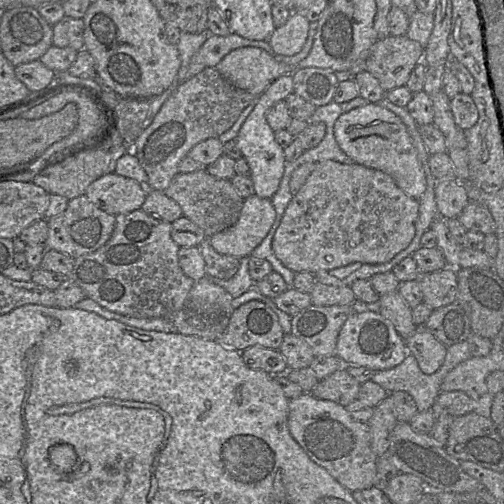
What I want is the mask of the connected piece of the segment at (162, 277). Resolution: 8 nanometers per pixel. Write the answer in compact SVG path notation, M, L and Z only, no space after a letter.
M142 209L134 210L130 213L115 215L116 225L110 239L96 251L83 255L74 260L74 267L66 279L74 281L86 294L86 297L91 298L102 307L126 316L136 318L162 318L172 315L173 313L188 306L188 295L195 281L184 274L178 263L178 246L171 237L171 223L163 221L145 213Z

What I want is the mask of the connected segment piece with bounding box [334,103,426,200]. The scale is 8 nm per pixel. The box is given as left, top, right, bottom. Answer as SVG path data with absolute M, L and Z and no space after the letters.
M367 103L337 118L334 137L353 163L388 174L408 196L420 199L426 189L425 173L406 126L394 113L380 104Z

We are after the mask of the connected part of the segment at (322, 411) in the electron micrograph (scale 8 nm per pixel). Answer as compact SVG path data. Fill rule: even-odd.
M311 393L290 399L289 430L309 458L351 493L376 486L379 457L371 447L369 425L353 419L342 405L317 399Z

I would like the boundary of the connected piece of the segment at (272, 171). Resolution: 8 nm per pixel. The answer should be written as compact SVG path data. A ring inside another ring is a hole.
M283 75L274 80L266 90L257 97L254 109L241 126L236 145L242 153L250 168L250 178L254 186L254 194L260 198L271 199L279 188L284 169L285 158L282 148L274 138L274 131L266 120L268 110L277 102L282 101L293 93L292 75Z

